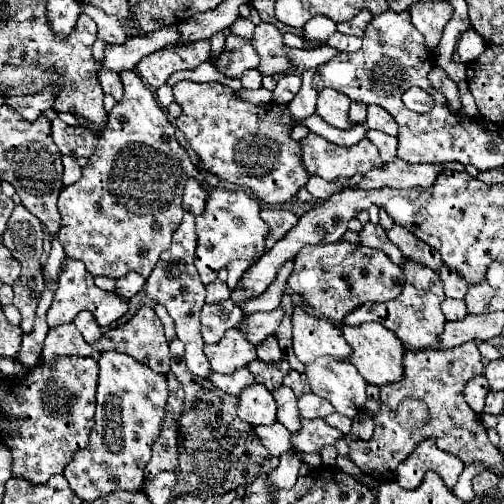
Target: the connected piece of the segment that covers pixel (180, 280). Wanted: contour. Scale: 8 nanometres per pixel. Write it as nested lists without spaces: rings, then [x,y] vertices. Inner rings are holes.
[[[185,211],[183,215],[183,221],[181,225],[177,227],[177,231],[173,233],[173,243],[171,243],[171,249],[167,249],[157,267],[151,271],[147,283],[145,283],[145,291],[147,295],[165,305],[165,309],[169,311],[169,315],[173,317],[175,321],[175,331],[177,331],[177,337],[183,341],[185,345],[185,359],[187,359],[187,367],[191,373],[197,373],[197,375],[205,375],[209,377],[213,371],[211,371],[211,365],[209,365],[209,359],[205,357],[203,353],[203,339],[201,339],[201,333],[199,333],[199,327],[201,327],[201,307],[205,305],[205,285],[201,283],[199,275],[197,275],[197,269],[193,265],[193,257],[195,257],[195,249],[197,249],[197,229],[195,229],[195,215]]]

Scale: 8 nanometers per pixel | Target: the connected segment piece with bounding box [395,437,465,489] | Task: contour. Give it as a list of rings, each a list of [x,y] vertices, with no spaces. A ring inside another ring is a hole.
[[[429,437],[429,439],[421,441],[405,461],[399,463],[399,467],[395,471],[395,479],[403,489],[417,489],[421,485],[425,473],[435,471],[445,481],[445,485],[449,489],[453,489],[463,467],[465,465],[461,463],[461,459],[457,455],[439,449],[437,439]]]

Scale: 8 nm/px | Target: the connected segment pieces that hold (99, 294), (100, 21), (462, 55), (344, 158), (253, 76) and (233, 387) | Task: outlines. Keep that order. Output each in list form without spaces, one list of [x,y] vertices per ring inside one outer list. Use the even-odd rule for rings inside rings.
[[[67,259],[63,271],[61,271],[61,277],[59,277],[59,283],[57,283],[57,291],[55,291],[55,297],[53,297],[53,303],[47,311],[47,323],[49,327],[57,327],[61,323],[71,323],[75,319],[75,315],[79,311],[91,311],[97,319],[97,323],[101,327],[107,327],[111,325],[113,321],[117,321],[119,317],[123,317],[127,313],[127,301],[121,299],[119,295],[111,293],[111,291],[103,291],[99,289],[95,283],[93,283],[93,275],[85,269],[83,263],[77,263],[73,259]]]
[[[81,5],[81,11],[87,13],[97,23],[99,39],[103,39],[105,43],[125,43],[127,35],[121,29],[121,21],[113,19],[111,15],[105,15],[99,7],[93,7],[93,5]]]
[[[473,27],[467,29],[459,43],[457,43],[457,53],[459,53],[459,59],[463,63],[471,63],[473,59],[477,59],[481,55],[481,51],[487,49],[487,43],[481,39],[481,33],[477,33]]]
[[[309,133],[301,139],[305,151],[305,169],[309,175],[319,175],[325,181],[335,181],[335,177],[353,177],[357,173],[367,173],[371,169],[381,169],[379,149],[365,137],[353,147],[339,147],[327,139]]]
[[[249,69],[241,75],[241,83],[245,89],[259,89],[261,87],[261,73],[259,69]]]
[[[237,369],[233,375],[217,375],[217,373],[213,373],[209,377],[209,381],[213,381],[213,385],[217,385],[225,393],[241,395],[243,389],[247,389],[247,387],[251,387],[255,383],[255,377],[251,375],[249,369]]]

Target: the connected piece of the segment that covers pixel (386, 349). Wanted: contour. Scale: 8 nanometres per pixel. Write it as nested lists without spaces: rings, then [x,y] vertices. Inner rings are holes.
[[[365,323],[361,327],[341,325],[341,329],[343,329],[347,343],[353,347],[351,363],[359,369],[359,373],[365,377],[367,383],[385,385],[385,383],[393,383],[393,381],[403,379],[403,375],[405,375],[405,367],[403,367],[405,347],[393,331],[389,331],[387,327],[383,327],[379,323]]]

